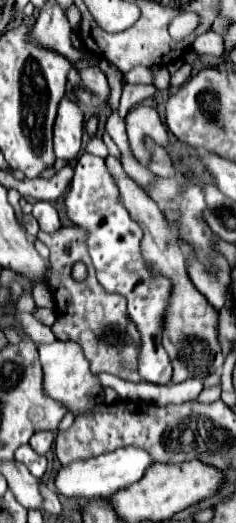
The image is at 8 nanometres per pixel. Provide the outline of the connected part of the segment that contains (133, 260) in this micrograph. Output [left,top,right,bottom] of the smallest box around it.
[66,154,172,384]

